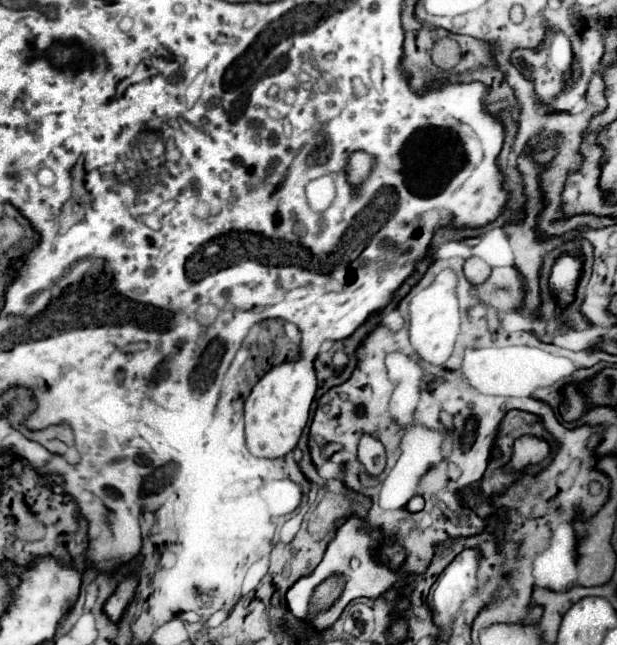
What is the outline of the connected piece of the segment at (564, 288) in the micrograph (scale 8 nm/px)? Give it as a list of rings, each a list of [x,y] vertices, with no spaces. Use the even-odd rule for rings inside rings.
[[[561,256],[553,264],[549,284],[551,284],[551,290],[557,294],[561,306],[567,306],[575,298],[575,288],[581,276],[581,266],[583,266],[583,260],[571,258],[571,256]]]

